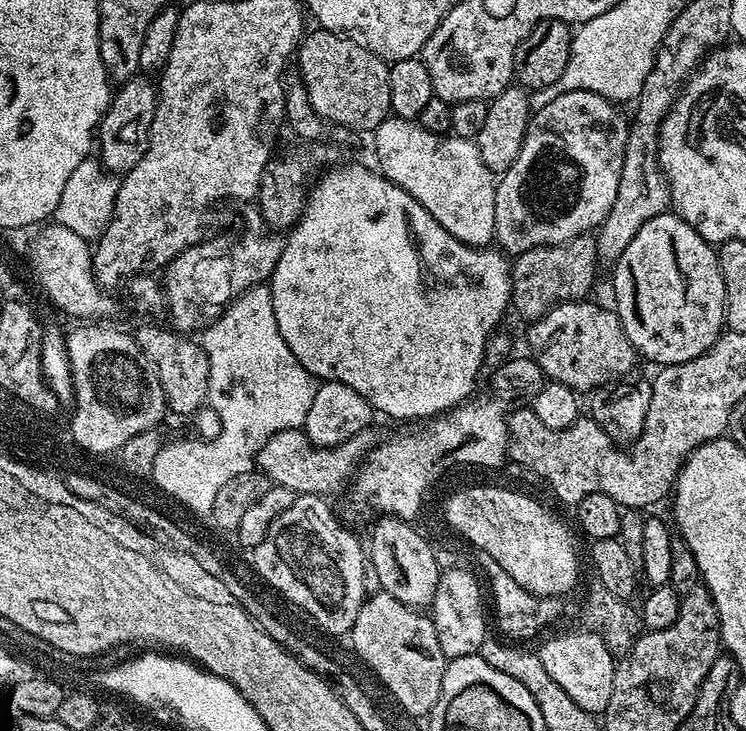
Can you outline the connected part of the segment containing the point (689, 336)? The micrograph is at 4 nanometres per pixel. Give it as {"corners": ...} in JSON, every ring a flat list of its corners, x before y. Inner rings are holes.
{"corners":[[667,211,658,218,650,218,650,222,646,222,646,226,642,226,642,230,638,230,638,234,634,234,634,242,630,242,630,246,626,246,626,250,614,261,613,268,616,268,612,272,612,292,616,295,614,311,620,317,622,326,626,330,626,338,630,338,630,342,636,347,637,353,643,359,645,356,646,359,653,360,656,366,681,364,682,362,690,362,690,358,698,358,703,352,716,345,716,340,726,328,724,323,724,283,720,273,720,257,717,249,707,240,703,240,681,216]]}

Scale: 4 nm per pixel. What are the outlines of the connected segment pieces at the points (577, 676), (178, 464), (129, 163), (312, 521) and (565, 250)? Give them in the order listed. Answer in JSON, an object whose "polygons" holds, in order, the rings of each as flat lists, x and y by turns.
{"polygons":[[[589,630,582,632,564,632,553,640,545,642,538,648,542,666,546,666,546,674,570,694,570,699,582,710,593,714,603,714,610,702,610,690,614,690,614,670,617,661,614,654,607,648,604,638]],[[267,287,249,288,241,296,237,296,225,308,222,315,211,326,203,329,202,343,206,350,206,358,210,362,210,386,207,403,218,412,221,419,221,433,213,440,184,440,181,444,165,443,158,450,155,463,154,480,164,485,169,492,180,496,192,505,192,511,200,518,212,512,214,497,222,490,225,482,237,474,246,474,256,468,256,455,262,450,264,443,274,434,291,428,303,429,306,413,314,402,314,394,318,394,321,381,294,358,290,346,286,346,286,338,278,330,278,322,274,318,272,293]],[[137,74,131,80,125,80,115,89,98,129,98,159,105,169,112,174,129,172,138,162,142,162,142,154,146,154,146,146,150,138,150,126,154,122,158,88,144,74]],[[297,495,294,506,286,510,286,514,278,514,270,526,272,536,276,536,276,548,280,548,280,556,296,568,296,572,304,572,304,580,312,584,312,592,324,600,324,604,308,604,316,616,320,616,321,629,325,633,329,632,332,636,340,636,351,633,354,626,354,618,358,618,358,610,364,604,366,591,364,592,364,576,366,570,362,566,362,558,366,554,366,548,360,545,360,540,332,513,332,508,328,505,329,501,323,496,302,496]],[[585,234,578,238,570,238,570,242,562,242,554,246,538,246,534,250,526,250,522,255,511,261,512,270,512,298,511,307,516,308,520,316,525,316,525,321,539,320,552,308,559,304,571,304,573,300,585,299,596,280,596,264,601,263,600,255,596,249,595,235]]]}

